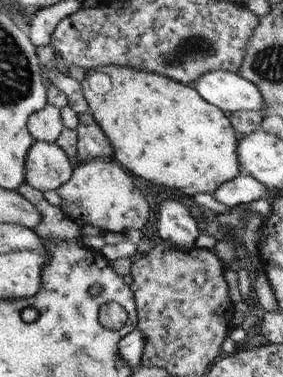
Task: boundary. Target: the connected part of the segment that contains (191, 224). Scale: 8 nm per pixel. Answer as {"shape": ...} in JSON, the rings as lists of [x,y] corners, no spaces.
{"shape":[[[167,198],[161,202],[158,213],[157,228],[165,244],[179,250],[194,247],[200,230],[186,205]]]}

